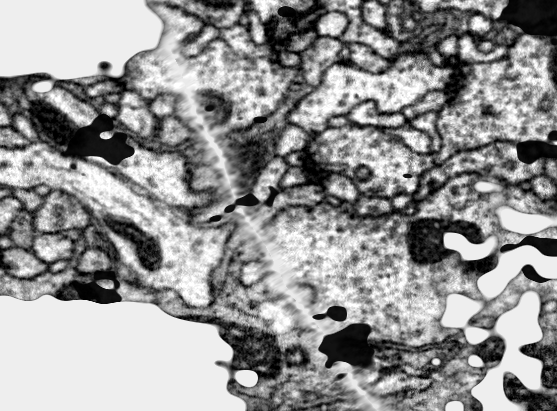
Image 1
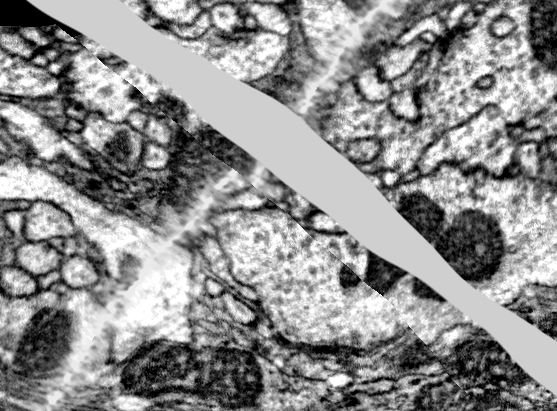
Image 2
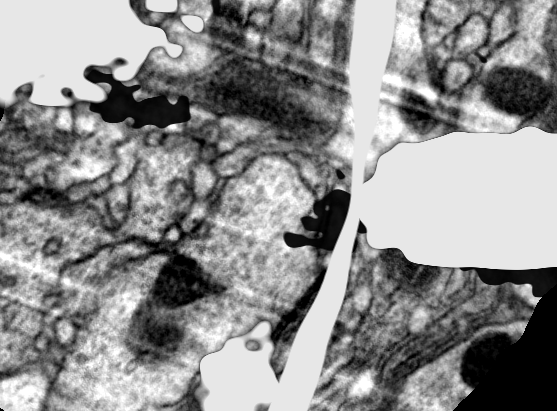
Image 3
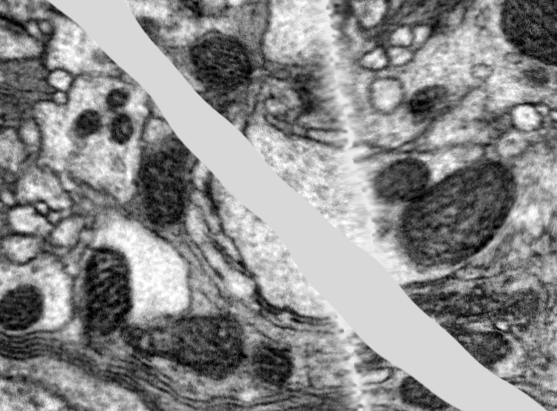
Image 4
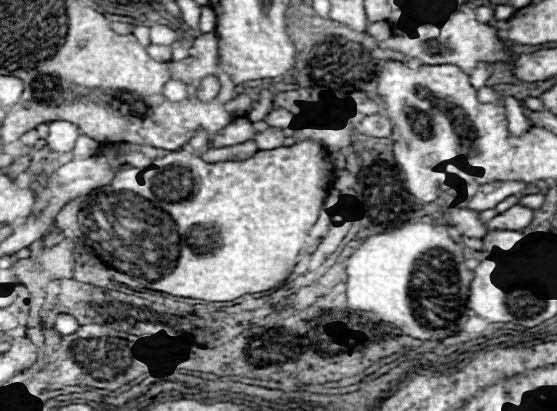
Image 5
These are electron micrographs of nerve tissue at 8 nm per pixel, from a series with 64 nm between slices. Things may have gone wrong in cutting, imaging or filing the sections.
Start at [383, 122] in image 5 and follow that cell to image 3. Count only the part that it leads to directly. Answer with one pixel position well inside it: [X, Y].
[274, 50]

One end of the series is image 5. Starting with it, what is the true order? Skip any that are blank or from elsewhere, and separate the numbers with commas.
5, 4, 2, 3, 1

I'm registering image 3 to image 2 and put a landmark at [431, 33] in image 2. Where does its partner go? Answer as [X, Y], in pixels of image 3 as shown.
[47, 176]

